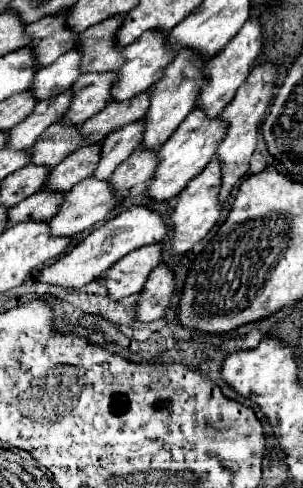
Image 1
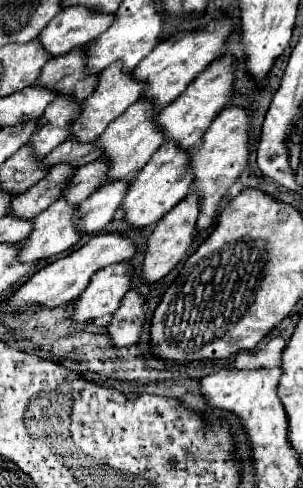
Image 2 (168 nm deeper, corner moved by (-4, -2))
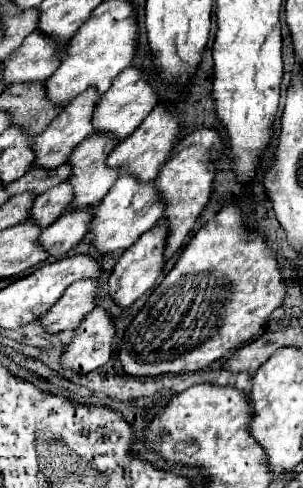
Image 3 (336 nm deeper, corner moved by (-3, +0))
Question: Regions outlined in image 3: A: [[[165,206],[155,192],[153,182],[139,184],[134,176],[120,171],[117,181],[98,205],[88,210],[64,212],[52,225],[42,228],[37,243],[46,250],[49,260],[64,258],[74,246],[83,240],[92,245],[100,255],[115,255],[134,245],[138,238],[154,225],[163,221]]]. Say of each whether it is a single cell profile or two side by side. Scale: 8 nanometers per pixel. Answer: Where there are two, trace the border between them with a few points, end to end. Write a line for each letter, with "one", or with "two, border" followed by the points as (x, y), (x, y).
A: two, border (93, 208), (86, 226), (85, 239)

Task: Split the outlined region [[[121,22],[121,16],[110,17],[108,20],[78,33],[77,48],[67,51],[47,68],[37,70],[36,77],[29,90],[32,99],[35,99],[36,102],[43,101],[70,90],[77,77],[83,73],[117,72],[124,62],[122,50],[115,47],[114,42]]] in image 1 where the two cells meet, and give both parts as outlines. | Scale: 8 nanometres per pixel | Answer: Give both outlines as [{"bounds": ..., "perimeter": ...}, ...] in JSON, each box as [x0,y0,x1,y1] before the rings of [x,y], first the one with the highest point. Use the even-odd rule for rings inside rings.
[{"bounds":[77,17,124,74],"perimeter":[[[110,17],[78,33],[77,48],[82,51],[81,74],[117,72],[124,59],[114,39],[122,17]]]},{"bounds":[29,48,82,102],"perimeter":[[[73,48],[47,68],[38,69],[29,90],[32,99],[36,102],[43,101],[70,90],[81,74],[81,60],[82,51]]]}]

